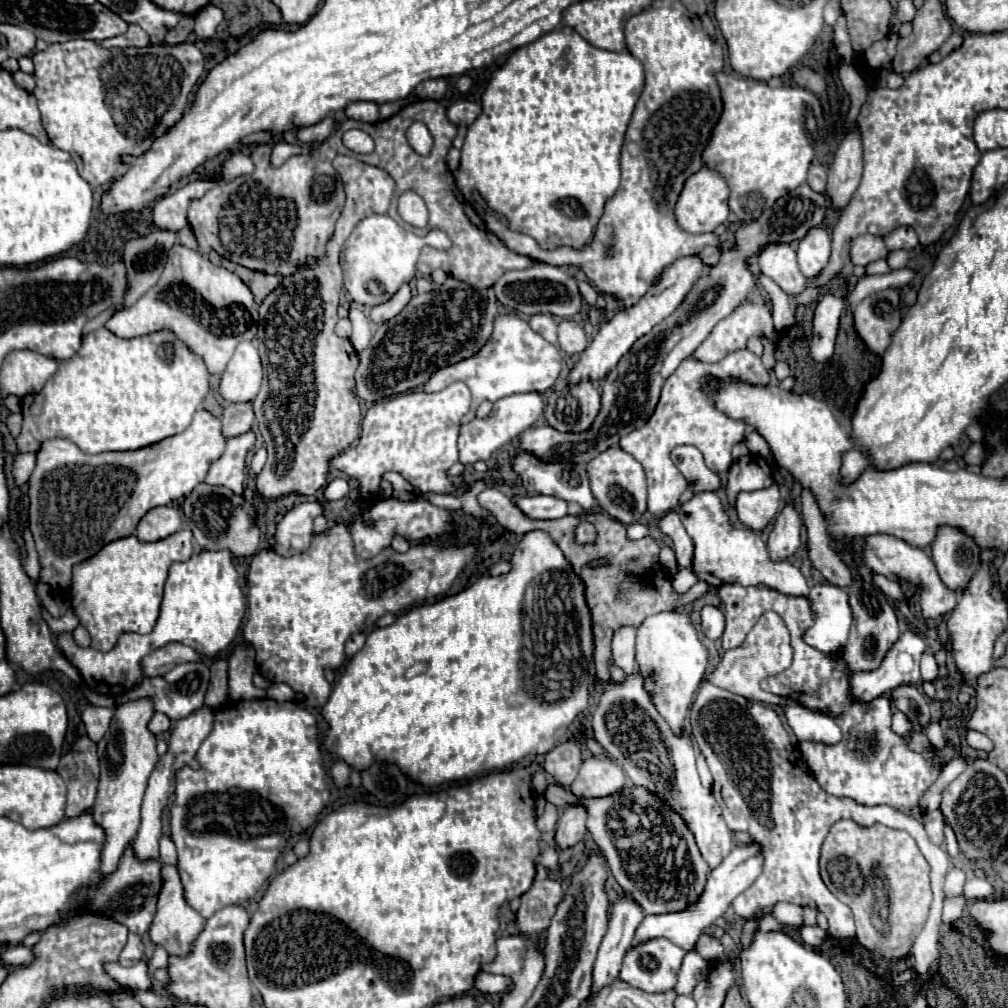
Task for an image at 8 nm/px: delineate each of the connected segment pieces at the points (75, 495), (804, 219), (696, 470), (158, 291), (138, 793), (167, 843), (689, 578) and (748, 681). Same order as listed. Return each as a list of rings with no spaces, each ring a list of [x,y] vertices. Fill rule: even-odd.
[[[199,409],[193,417],[193,423],[179,435],[171,439],[163,439],[163,443],[155,443],[151,447],[139,451],[121,451],[121,453],[99,453],[89,455],[83,453],[69,439],[47,439],[37,449],[37,465],[29,477],[29,527],[35,539],[35,547],[39,553],[41,583],[53,587],[53,591],[69,593],[73,583],[73,567],[101,551],[111,541],[135,535],[137,523],[149,509],[169,505],[173,501],[185,499],[191,491],[203,481],[207,475],[207,467],[211,461],[219,459],[223,453],[225,439],[221,435],[221,421],[213,417],[209,411]]]
[[[807,183],[781,197],[773,207],[765,209],[755,221],[741,223],[735,231],[735,243],[721,251],[719,263],[707,267],[685,301],[663,323],[655,325],[647,335],[635,341],[631,351],[623,355],[619,367],[607,375],[601,389],[601,411],[595,427],[587,435],[563,435],[553,427],[529,427],[519,435],[519,449],[535,455],[543,463],[589,463],[609,447],[619,445],[619,439],[641,427],[653,415],[665,379],[679,367],[679,363],[693,355],[693,351],[707,339],[713,327],[735,311],[757,287],[757,277],[749,267],[749,259],[757,257],[771,243],[793,243],[807,235],[809,229],[819,227],[827,217],[827,195],[813,191]]]
[[[681,445],[671,451],[671,461],[677,465],[677,469],[685,475],[689,481],[689,489],[681,495],[681,503],[685,503],[695,491],[715,491],[721,481],[719,477],[707,469],[703,455],[693,445]]]
[[[175,243],[169,251],[169,261],[159,277],[159,283],[151,287],[135,305],[113,313],[105,323],[105,329],[121,339],[133,339],[167,329],[181,339],[191,353],[205,361],[209,375],[221,375],[235,347],[257,335],[257,325],[257,303],[253,301],[249,287],[235,273],[215,267],[197,251]]]
[[[147,699],[117,707],[107,735],[97,743],[101,777],[99,777],[99,789],[97,789],[91,815],[95,823],[105,831],[103,859],[99,867],[99,873],[103,875],[113,873],[119,867],[119,861],[127,845],[133,843],[139,829],[139,811],[141,811],[143,793],[145,793],[151,769],[159,759],[155,751],[157,739],[153,733],[147,731],[147,721],[151,719],[151,715],[153,715],[153,707]]]
[[[169,835],[161,837],[161,861],[171,863],[171,865],[177,863],[177,851],[175,851],[175,845]]]
[[[687,567],[687,569],[679,569],[671,579],[674,590],[679,593],[679,595],[681,595],[681,593],[685,593],[685,591],[689,591],[689,589],[699,581],[691,567]]]
[[[767,611],[761,615],[761,619],[757,621],[757,625],[749,631],[747,639],[743,641],[743,647],[735,649],[735,651],[727,651],[719,663],[719,667],[707,675],[707,681],[711,681],[713,685],[727,689],[735,695],[743,695],[743,697],[753,697],[757,701],[763,703],[771,703],[771,705],[796,705],[797,702],[788,697],[779,697],[779,695],[771,695],[770,692],[763,691],[759,687],[759,681],[765,679],[767,675],[775,675],[783,669],[787,669],[791,665],[791,645],[789,645],[789,631],[783,623],[783,619],[779,619],[779,615],[775,615],[773,611]]]

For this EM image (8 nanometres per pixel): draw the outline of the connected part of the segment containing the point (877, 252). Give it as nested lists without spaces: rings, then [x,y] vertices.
[[[859,235],[851,241],[851,261],[853,265],[869,265],[881,257],[887,257],[887,247],[881,237],[875,235]]]

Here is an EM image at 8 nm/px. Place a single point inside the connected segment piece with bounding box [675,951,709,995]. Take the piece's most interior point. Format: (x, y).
(692, 968)

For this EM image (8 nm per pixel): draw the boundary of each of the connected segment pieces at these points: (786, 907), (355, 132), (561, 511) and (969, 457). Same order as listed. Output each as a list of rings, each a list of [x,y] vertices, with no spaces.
[[[779,903],[779,907],[775,909],[775,919],[781,925],[801,927],[803,925],[803,907],[791,905],[791,903]]]
[[[351,129],[343,135],[343,145],[355,153],[371,153],[373,151],[373,139],[361,131],[361,129]]]
[[[525,495],[513,497],[513,503],[529,517],[529,519],[559,519],[569,513],[569,505],[563,499],[549,495]]]
[[[973,443],[967,449],[967,453],[965,453],[963,459],[965,459],[967,465],[981,465],[983,459],[985,459],[985,447],[983,447],[983,443]]]

